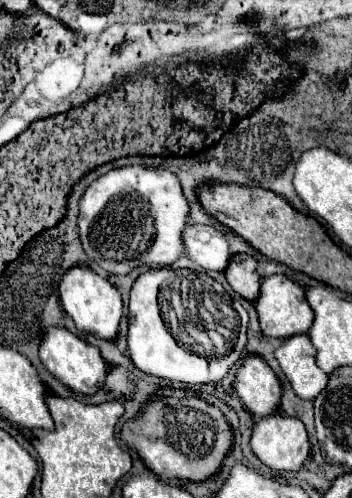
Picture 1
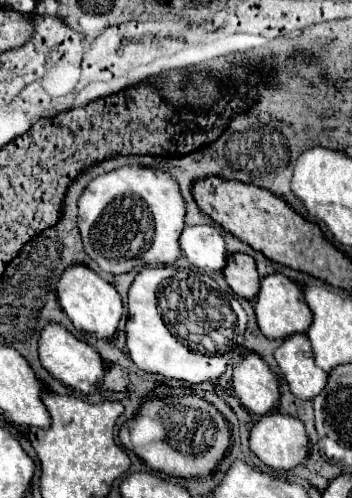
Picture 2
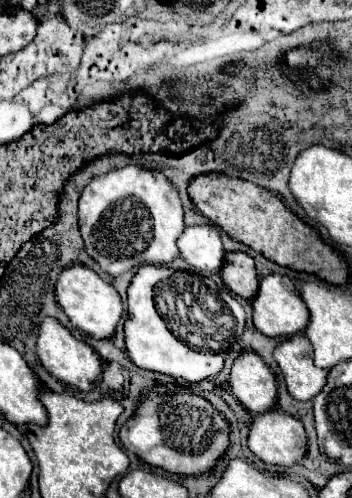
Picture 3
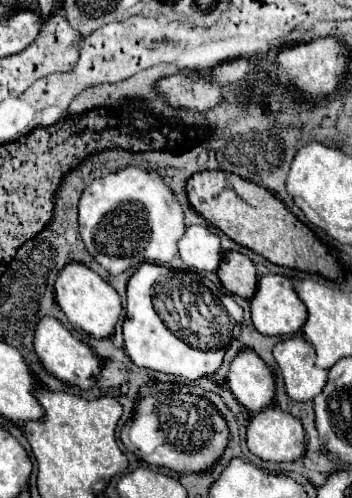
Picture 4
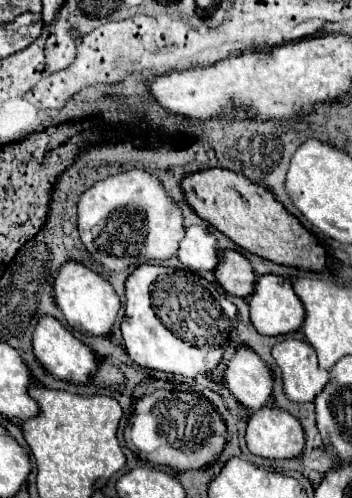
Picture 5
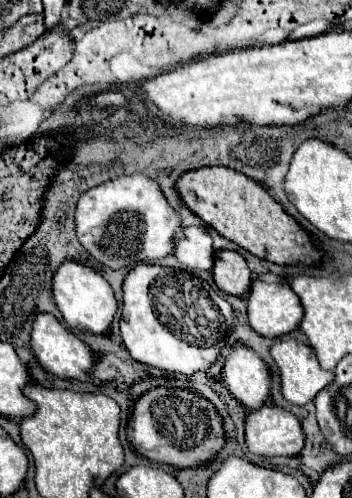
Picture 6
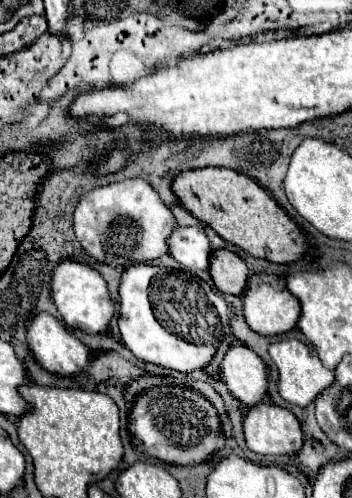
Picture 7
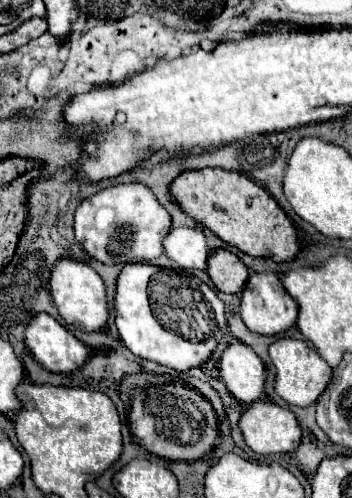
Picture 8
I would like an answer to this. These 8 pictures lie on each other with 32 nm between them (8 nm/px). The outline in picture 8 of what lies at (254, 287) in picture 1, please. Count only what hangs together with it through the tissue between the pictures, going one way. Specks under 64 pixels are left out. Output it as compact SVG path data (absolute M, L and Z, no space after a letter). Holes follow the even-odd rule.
M212 250L208 256L208 268L206 268L212 284L226 294L238 294L244 290L244 284L248 280L248 270L244 262L232 254L230 250Z

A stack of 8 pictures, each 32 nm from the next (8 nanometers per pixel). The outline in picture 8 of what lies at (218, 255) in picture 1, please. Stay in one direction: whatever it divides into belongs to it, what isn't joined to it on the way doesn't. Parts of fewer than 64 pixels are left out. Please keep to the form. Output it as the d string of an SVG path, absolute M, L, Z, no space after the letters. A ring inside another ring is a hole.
M172 228L164 238L164 254L184 270L204 270L208 246L202 228Z

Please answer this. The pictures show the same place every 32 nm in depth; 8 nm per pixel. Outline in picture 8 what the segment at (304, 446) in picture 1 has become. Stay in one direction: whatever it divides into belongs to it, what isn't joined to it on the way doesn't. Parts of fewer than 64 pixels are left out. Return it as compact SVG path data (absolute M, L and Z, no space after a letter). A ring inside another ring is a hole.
M270 400L252 402L240 416L238 428L244 442L258 454L294 452L302 438L296 416Z

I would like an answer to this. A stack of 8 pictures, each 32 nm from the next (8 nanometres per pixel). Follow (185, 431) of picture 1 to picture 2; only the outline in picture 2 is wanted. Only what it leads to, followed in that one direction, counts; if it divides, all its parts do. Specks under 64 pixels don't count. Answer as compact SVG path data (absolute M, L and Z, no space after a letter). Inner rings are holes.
M194 394L178 396L174 402L166 398L146 400L136 420L128 422L128 428L138 430L128 432L132 446L126 448L142 458L148 468L178 478L200 478L210 474L230 446L230 424L226 418L212 404ZM160 440L162 446L154 446L160 444Z

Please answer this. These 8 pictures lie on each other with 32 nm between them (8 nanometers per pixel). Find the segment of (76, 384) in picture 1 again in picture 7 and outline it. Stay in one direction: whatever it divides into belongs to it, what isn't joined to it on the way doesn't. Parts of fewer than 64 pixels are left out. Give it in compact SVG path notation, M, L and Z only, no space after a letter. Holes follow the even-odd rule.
M38 314L28 332L26 332L26 338L28 338L28 346L36 358L36 362L46 368L48 372L52 374L58 374L58 376L72 376L72 374L78 374L82 372L88 362L90 362L90 348L84 346L80 340L74 338L72 332L68 332L54 316L50 314Z

